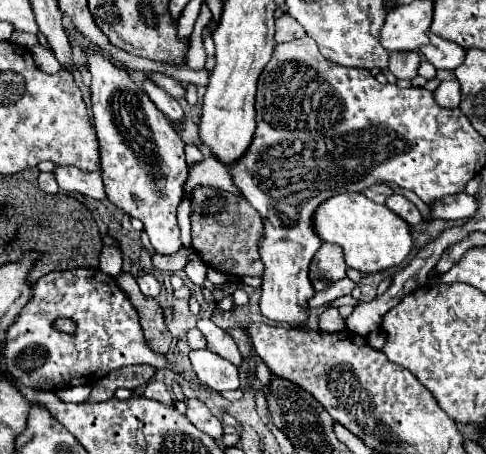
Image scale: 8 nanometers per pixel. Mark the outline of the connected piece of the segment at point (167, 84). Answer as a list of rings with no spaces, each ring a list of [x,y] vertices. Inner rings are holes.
[[[144,73],[146,79],[150,79],[154,85],[162,87],[166,93],[170,93],[174,99],[182,99],[186,89],[176,81],[176,79],[170,79],[168,75],[150,75],[150,73]]]

